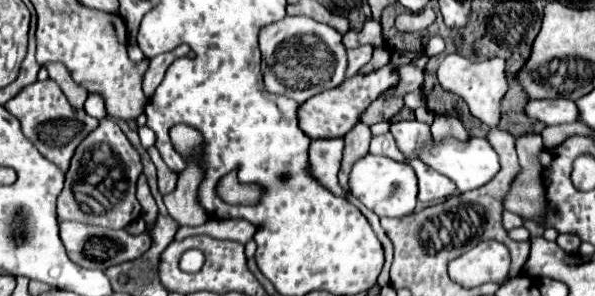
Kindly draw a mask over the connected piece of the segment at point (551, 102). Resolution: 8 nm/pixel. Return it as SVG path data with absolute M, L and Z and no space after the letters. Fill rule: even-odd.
M547 99L547 101L527 101L525 113L541 121L545 125L559 125L559 123L573 123L577 121L579 113L573 101L569 99Z

